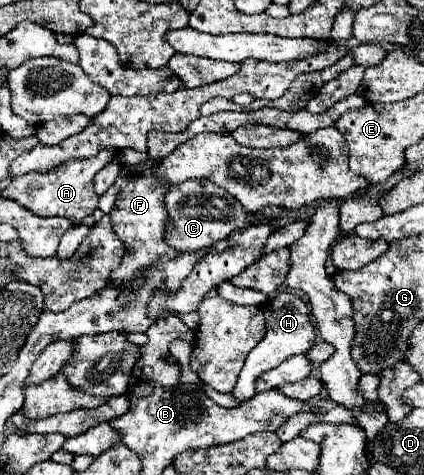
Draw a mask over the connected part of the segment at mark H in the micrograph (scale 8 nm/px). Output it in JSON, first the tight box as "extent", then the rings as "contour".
{"extent":[233,291,315,401],"contour":[[[281,291],[277,293],[265,307],[263,307],[263,315],[265,315],[265,325],[267,325],[267,333],[263,337],[263,341],[247,355],[245,365],[239,373],[239,379],[235,383],[233,395],[237,401],[245,401],[251,399],[257,391],[255,391],[255,381],[259,379],[261,373],[275,369],[279,363],[283,363],[285,359],[307,351],[313,343],[315,343],[315,325],[313,321],[309,321],[311,311],[305,307],[305,303],[299,303],[297,293],[293,291]]]}

